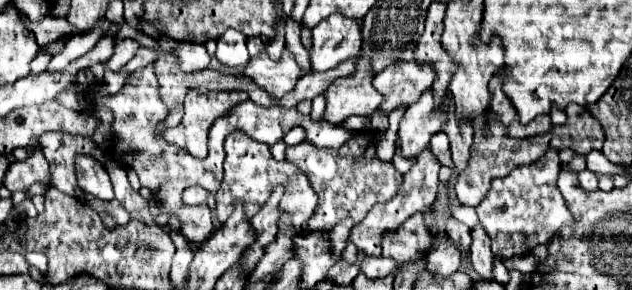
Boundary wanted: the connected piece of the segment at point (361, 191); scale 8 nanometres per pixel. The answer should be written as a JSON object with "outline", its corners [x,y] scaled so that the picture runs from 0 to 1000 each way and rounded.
{"outline":[[[560,455],[557,476],[535,517],[503,510],[481,483],[453,517],[453,552],[468,566],[491,614],[500,669],[506,676],[506,703],[532,697],[535,759],[554,745],[560,766],[573,766],[576,738],[582,738],[595,697],[611,697],[627,676],[627,655],[633,655],[633,628],[639,614],[620,559],[608,559],[595,538],[595,490],[582,455]]]}

